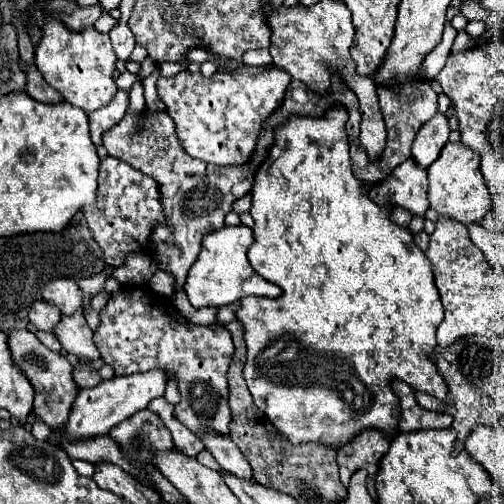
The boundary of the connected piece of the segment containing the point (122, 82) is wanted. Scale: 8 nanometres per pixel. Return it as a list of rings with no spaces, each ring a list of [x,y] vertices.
[[[125,71],[124,73],[120,74],[119,77],[115,80],[117,88],[119,90],[129,92],[131,86],[136,81],[137,74],[133,74],[129,71]]]

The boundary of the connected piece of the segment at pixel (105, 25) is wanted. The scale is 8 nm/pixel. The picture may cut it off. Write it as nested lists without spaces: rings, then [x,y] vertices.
[[[107,13],[101,15],[97,22],[93,24],[93,26],[95,26],[95,30],[97,30],[97,32],[107,34],[109,33],[109,30],[115,26],[115,24],[117,24],[117,20]]]

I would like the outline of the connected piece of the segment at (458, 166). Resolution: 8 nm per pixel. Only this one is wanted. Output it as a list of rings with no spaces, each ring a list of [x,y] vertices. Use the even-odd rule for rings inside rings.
[[[445,144],[439,158],[427,168],[429,176],[429,204],[443,216],[459,220],[463,226],[471,222],[481,222],[491,206],[491,196],[487,192],[485,178],[479,170],[479,156],[469,152],[463,144]]]

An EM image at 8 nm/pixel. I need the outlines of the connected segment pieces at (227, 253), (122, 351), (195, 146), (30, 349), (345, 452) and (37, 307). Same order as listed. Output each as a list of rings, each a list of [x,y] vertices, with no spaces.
[[[225,226],[217,232],[209,232],[203,238],[201,254],[197,256],[195,264],[191,266],[185,282],[185,292],[193,308],[205,308],[205,306],[227,306],[233,304],[245,296],[267,296],[277,298],[281,296],[281,288],[261,278],[247,260],[247,250],[253,244],[253,232],[247,226]]]
[[[127,286],[127,290],[111,294],[103,316],[111,322],[101,322],[93,340],[101,358],[115,368],[117,376],[151,370],[151,364],[155,364],[155,368],[165,368],[165,372],[175,374],[179,382],[181,402],[175,406],[175,418],[197,436],[203,432],[229,434],[231,410],[227,404],[227,370],[233,354],[233,340],[225,326],[191,324],[179,316],[171,300],[141,286]]]
[[[271,66],[269,70],[265,70],[257,76],[231,74],[231,72],[219,70],[211,78],[205,78],[201,72],[183,70],[175,76],[159,76],[155,86],[157,86],[159,98],[167,106],[167,114],[175,122],[175,132],[177,132],[181,146],[191,158],[197,158],[197,160],[203,160],[209,164],[217,164],[217,166],[241,166],[241,164],[249,162],[249,158],[255,150],[257,138],[263,130],[263,122],[269,118],[269,114],[273,114],[273,110],[277,110],[283,104],[289,82],[291,82],[291,76],[287,72]]]
[[[11,330],[7,344],[9,344],[9,352],[13,356],[13,364],[17,368],[21,368],[21,372],[27,376],[27,380],[35,388],[33,414],[37,418],[41,418],[51,430],[61,430],[67,424],[67,416],[69,416],[73,400],[79,392],[77,384],[71,378],[73,366],[59,352],[53,352],[47,346],[43,346],[37,340],[37,336],[31,334],[29,330]]]
[[[365,430],[357,434],[357,438],[353,438],[345,448],[341,448],[337,452],[337,464],[345,488],[349,488],[351,474],[361,468],[367,470],[371,476],[375,476],[379,460],[381,456],[385,456],[387,450],[389,450],[389,440],[379,430]]]
[[[45,300],[35,302],[33,308],[29,310],[29,322],[33,322],[39,330],[51,332],[59,320],[61,320],[61,310],[55,304],[49,304]]]

